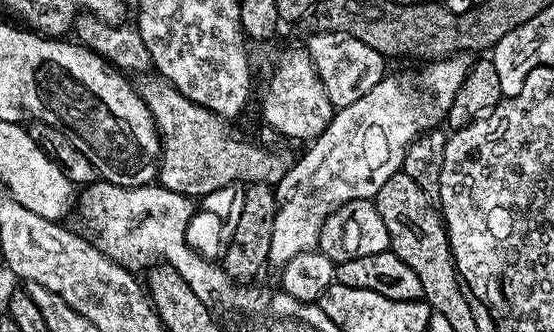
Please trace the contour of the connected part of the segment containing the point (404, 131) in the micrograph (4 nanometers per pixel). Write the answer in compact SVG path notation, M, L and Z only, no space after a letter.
M469 56L439 57L431 60L418 73L415 79L410 73L398 73L383 77L368 95L360 95L356 103L348 103L348 107L338 109L333 119L324 127L319 137L309 142L310 150L291 164L286 174L277 183L274 189L278 210L276 219L272 223L272 243L268 247L268 262L275 265L278 271L298 255L313 253L318 249L318 240L322 225L344 203L349 201L369 201L378 196L380 187L392 179L403 168L405 155L413 144L422 135L441 126L447 120L452 99L456 99L456 91L460 91L460 83L470 74L472 61Z

